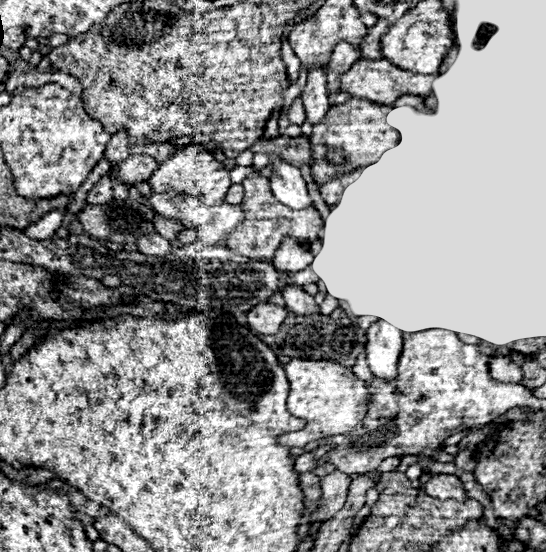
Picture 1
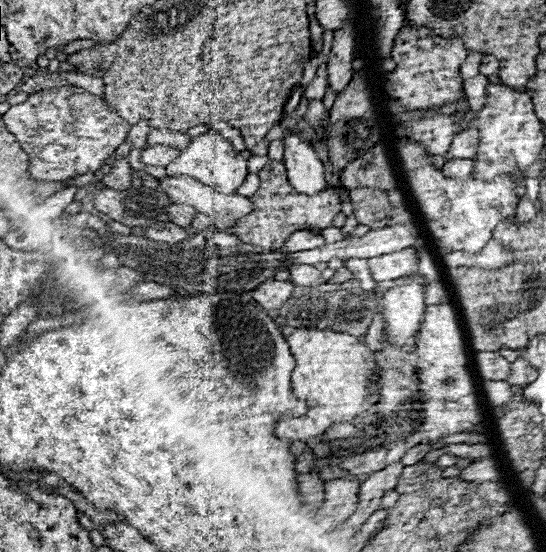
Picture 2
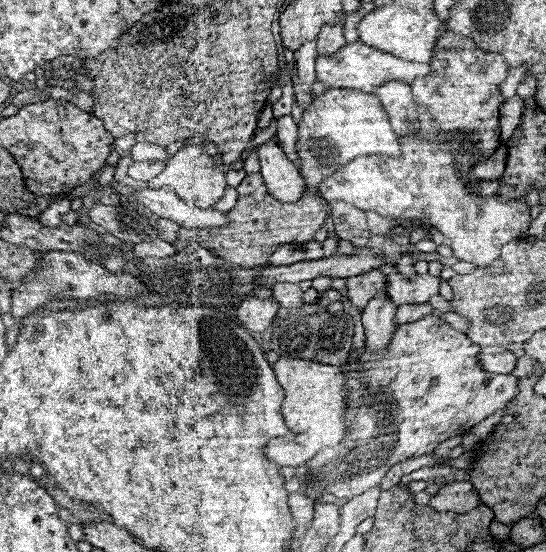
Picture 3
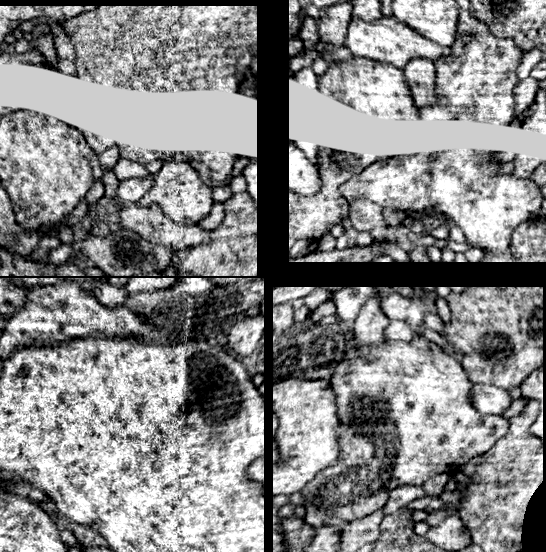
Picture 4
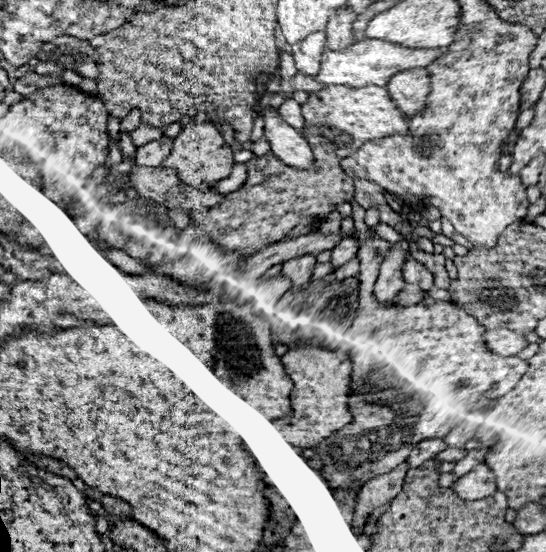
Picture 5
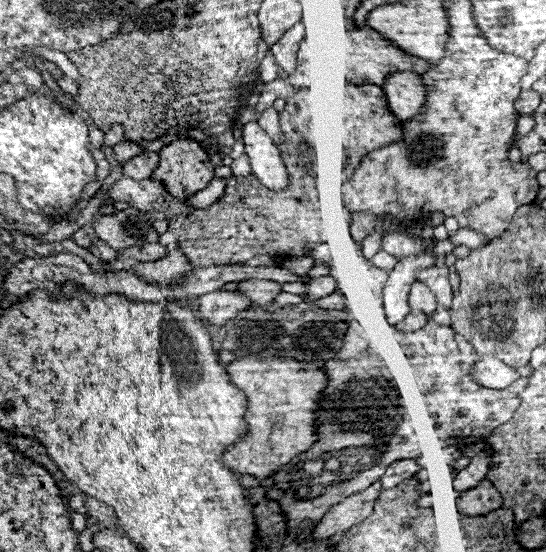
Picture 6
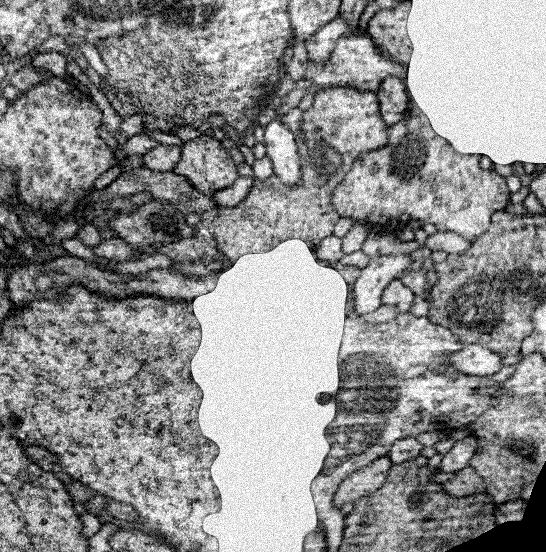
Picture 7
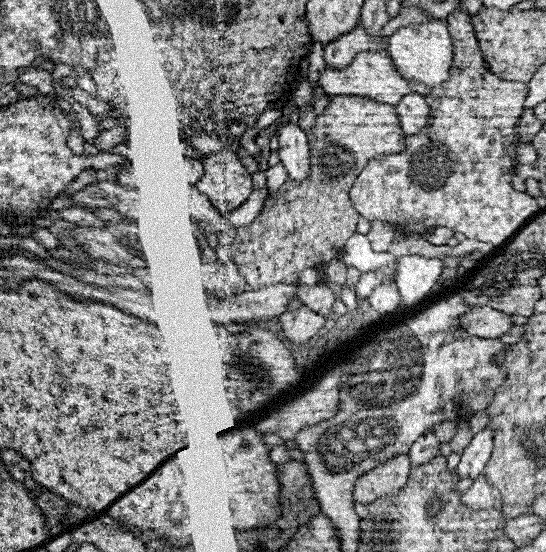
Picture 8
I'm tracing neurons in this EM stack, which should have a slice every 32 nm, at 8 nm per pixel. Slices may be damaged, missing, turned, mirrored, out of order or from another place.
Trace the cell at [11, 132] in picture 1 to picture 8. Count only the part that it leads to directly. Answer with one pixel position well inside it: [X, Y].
[15, 154]

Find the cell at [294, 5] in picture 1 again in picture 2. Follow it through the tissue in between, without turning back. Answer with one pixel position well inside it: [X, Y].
[187, 63]

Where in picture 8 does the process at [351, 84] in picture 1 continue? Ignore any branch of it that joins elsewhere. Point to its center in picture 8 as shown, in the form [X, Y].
[372, 76]

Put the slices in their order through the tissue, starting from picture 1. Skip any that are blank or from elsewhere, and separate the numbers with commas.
1, 2, 3, 4, 5, 6, 7, 8

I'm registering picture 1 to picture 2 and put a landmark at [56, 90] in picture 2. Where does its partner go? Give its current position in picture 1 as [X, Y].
[38, 89]

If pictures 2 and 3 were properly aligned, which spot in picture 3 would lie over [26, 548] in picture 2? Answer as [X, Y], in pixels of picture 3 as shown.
[5, 543]

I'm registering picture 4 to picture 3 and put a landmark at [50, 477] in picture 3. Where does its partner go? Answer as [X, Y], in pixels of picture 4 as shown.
[48, 502]

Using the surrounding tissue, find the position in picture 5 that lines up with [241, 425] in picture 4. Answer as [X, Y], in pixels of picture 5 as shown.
[263, 388]

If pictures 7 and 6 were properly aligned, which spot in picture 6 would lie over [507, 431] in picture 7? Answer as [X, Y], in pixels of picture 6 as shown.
[522, 443]

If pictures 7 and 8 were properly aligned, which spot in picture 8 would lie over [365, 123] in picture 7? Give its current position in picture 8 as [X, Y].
[383, 131]

